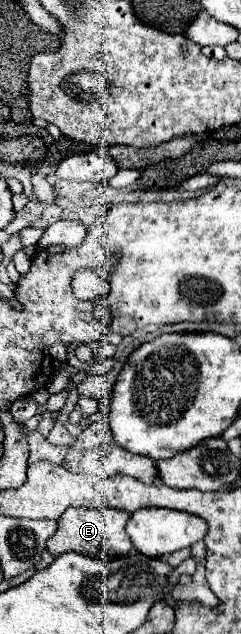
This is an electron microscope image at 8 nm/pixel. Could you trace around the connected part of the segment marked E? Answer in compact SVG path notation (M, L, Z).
M67 508L67 512L59 518L59 528L51 540L47 540L47 550L51 556L59 556L63 552L81 552L105 560L113 560L115 556L127 556L133 548L125 524L129 520L129 514L123 510L89 510L89 508Z

